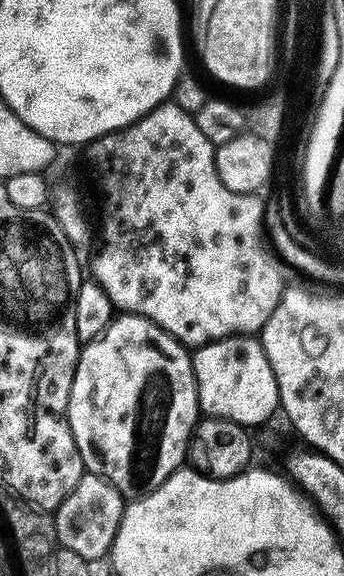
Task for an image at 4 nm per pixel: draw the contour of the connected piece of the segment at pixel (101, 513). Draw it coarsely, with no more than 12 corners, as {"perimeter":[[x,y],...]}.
{"perimeter":[[86,472],[54,511],[57,543],[89,560],[121,533],[125,495]]}

